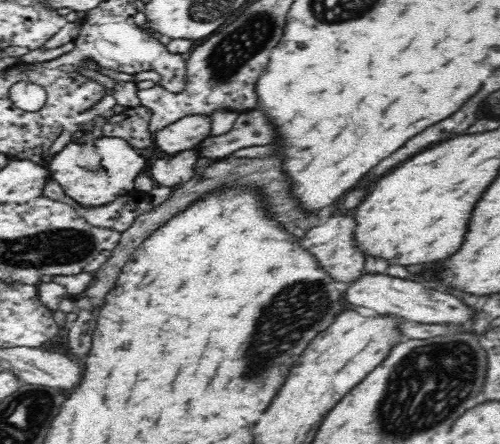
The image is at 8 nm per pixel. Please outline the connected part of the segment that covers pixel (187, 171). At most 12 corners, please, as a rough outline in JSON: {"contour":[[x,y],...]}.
{"contour":[[196,155],[154,161],[156,187],[177,188],[194,177]]}

